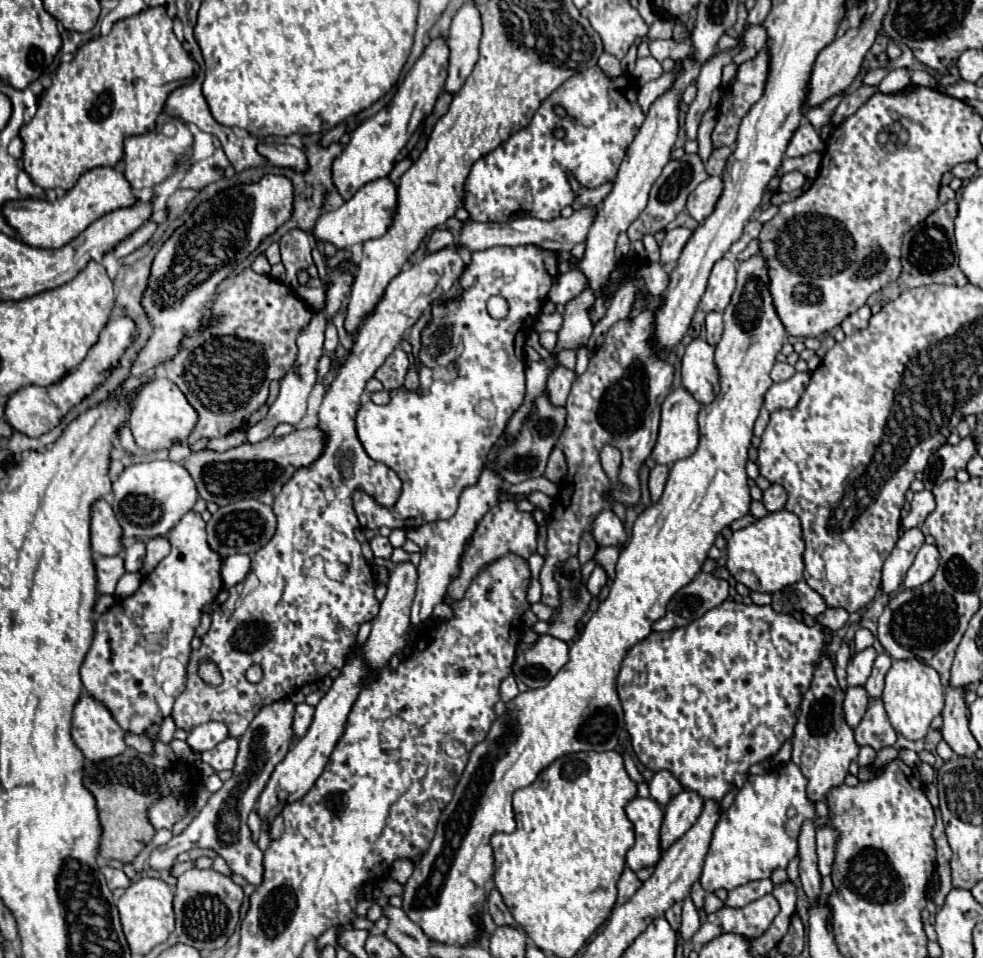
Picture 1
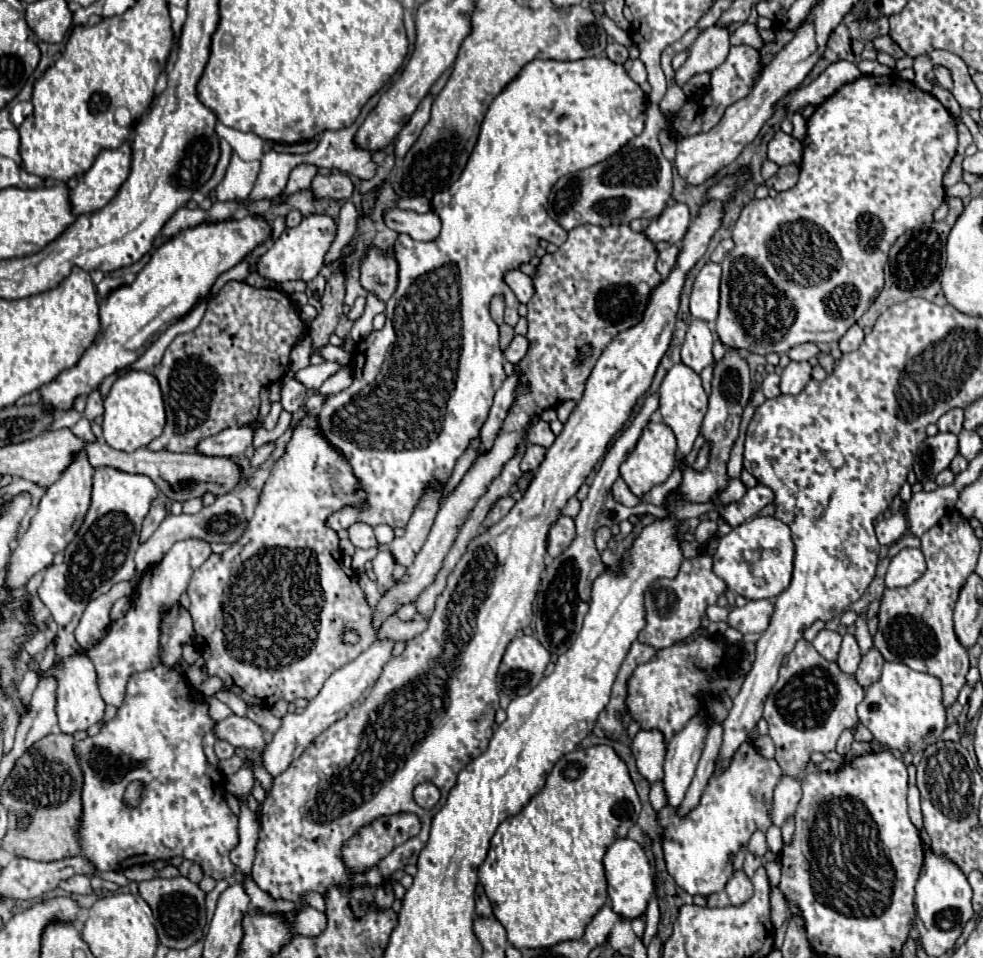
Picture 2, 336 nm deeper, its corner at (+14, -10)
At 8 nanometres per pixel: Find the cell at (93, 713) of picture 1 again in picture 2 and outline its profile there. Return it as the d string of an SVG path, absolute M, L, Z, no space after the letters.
M75 654L67 660L63 660L61 664L57 664L55 668L51 668L49 672L53 672L59 680L57 686L57 718L59 718L59 728L65 734L75 734L79 730L87 730L89 726L97 724L103 720L103 712L105 712L105 702L97 690L97 676L95 676L95 668L93 662L85 656L85 654Z

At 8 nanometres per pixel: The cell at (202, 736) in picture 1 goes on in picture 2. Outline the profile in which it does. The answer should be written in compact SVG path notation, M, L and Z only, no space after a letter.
M235 714L225 718L225 720L219 720L213 728L213 734L219 740L225 740L235 748L263 750L267 744L265 732L255 722L251 722L249 718L239 718Z

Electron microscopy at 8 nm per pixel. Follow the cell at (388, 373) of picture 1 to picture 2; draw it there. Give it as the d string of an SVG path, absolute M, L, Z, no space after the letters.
M323 362L323 364L307 366L307 368L299 370L299 372L295 372L295 378L297 378L299 382L303 382L307 388L319 390L321 384L323 384L329 376L337 374L337 372L343 370L343 368L345 368L345 366L339 364L339 362Z

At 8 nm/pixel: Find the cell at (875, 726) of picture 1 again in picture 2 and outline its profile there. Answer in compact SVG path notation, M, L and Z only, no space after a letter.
M871 648L863 658L861 658L861 664L859 664L859 670L857 670L857 674L855 674L855 678L857 678L857 682L859 682L859 686L871 686L873 682L877 682L877 678L881 678L881 666L883 666L883 658L881 658L881 654L875 650L875 648Z

